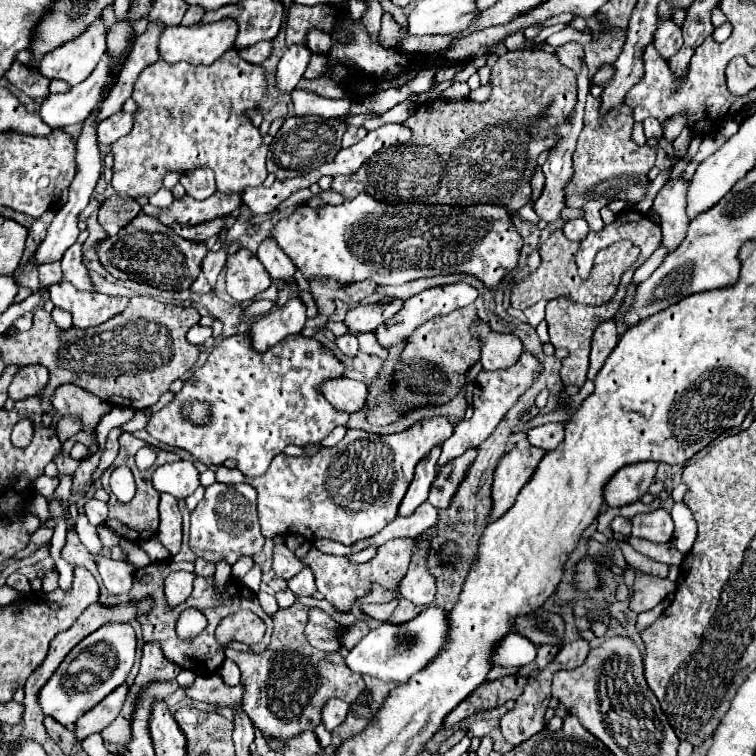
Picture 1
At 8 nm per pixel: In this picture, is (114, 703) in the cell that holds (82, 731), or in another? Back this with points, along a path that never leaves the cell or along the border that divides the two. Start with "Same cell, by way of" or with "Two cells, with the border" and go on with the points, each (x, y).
Same cell, by way of (103, 716)

